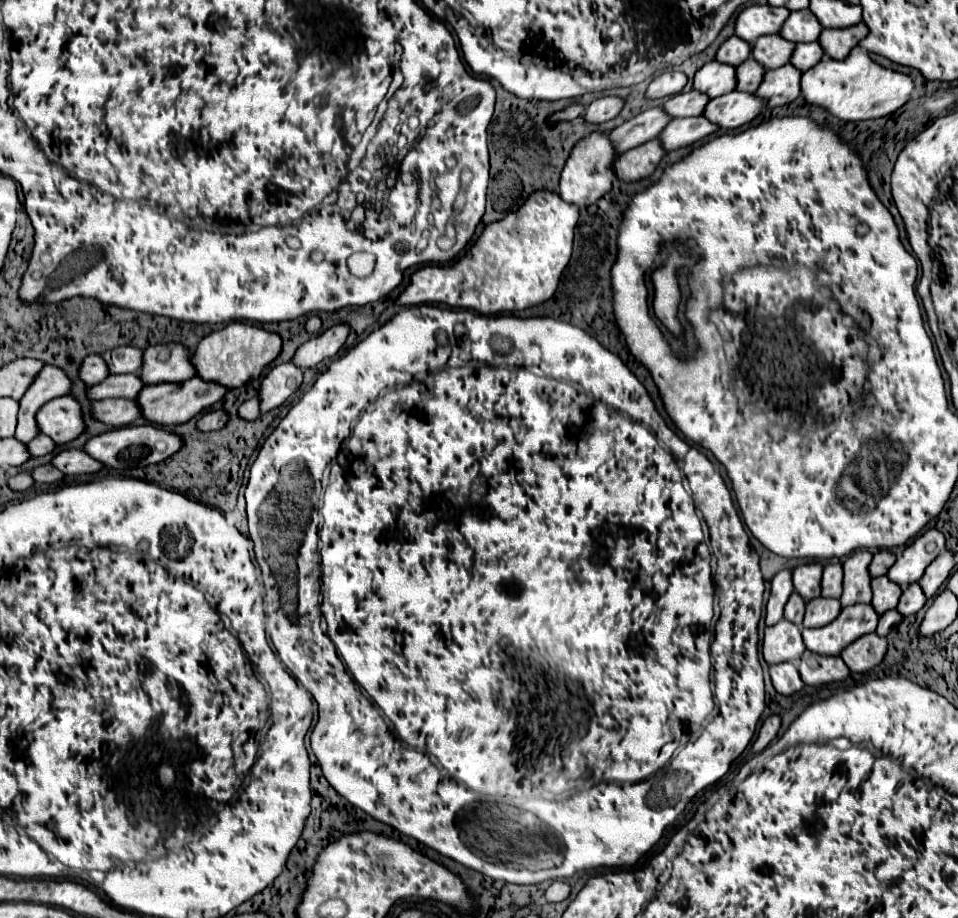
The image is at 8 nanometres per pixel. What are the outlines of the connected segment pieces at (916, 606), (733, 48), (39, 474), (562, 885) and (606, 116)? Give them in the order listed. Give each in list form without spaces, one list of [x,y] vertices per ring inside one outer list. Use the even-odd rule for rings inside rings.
[[[910,584],[908,588],[904,588],[896,610],[906,618],[906,616],[916,614],[924,604],[926,604],[926,598],[924,598],[924,592],[920,592],[920,586],[918,584]]]
[[[730,36],[716,52],[716,62],[722,62],[722,64],[732,64],[732,66],[738,66],[742,64],[744,60],[748,60],[748,42],[740,40],[738,36]]]
[[[44,464],[44,466],[36,466],[32,472],[30,472],[30,476],[32,476],[32,480],[36,482],[36,484],[52,484],[52,482],[56,482],[56,480],[60,480],[64,474],[62,472],[58,472],[56,468],[52,468],[52,464]]]
[[[552,882],[552,886],[544,892],[548,902],[562,902],[564,898],[568,898],[570,894],[570,886],[566,882]]]
[[[606,96],[606,98],[598,98],[594,100],[586,112],[584,112],[584,120],[590,124],[600,124],[600,122],[608,122],[612,118],[618,116],[618,112],[622,110],[624,100],[616,98],[616,96]]]

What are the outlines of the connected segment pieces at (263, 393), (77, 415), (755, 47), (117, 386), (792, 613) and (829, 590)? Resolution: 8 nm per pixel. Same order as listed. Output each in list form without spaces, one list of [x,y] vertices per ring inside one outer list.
[[[290,362],[274,366],[264,380],[260,382],[260,390],[256,392],[260,400],[260,414],[266,414],[278,408],[288,396],[292,396],[302,384],[302,370],[292,366]]]
[[[60,396],[46,402],[36,412],[40,434],[50,436],[56,444],[66,444],[84,432],[80,404],[72,396]]]
[[[778,34],[760,36],[752,42],[752,58],[766,70],[774,70],[790,62],[792,46],[794,44],[788,44],[788,40],[780,40]]]
[[[136,374],[132,376],[108,376],[100,384],[86,388],[86,396],[90,402],[94,400],[106,400],[106,398],[130,398],[138,396],[138,392],[144,388],[140,380],[136,380]]]
[[[792,592],[790,600],[788,600],[788,604],[786,604],[784,618],[786,618],[788,622],[792,622],[792,624],[798,624],[798,626],[802,626],[802,618],[804,618],[804,606],[806,606],[804,598],[802,598],[800,594]]]
[[[830,564],[822,574],[822,596],[840,598],[842,594],[842,564]]]

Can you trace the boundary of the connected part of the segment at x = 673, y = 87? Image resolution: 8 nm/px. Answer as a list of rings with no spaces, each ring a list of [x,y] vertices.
[[[664,72],[660,76],[656,76],[648,88],[646,88],[646,98],[654,100],[654,98],[666,98],[666,96],[674,96],[680,94],[680,90],[686,84],[686,76],[682,72]]]

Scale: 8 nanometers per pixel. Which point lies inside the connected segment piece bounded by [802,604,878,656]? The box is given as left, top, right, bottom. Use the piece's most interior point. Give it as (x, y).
(830, 640)

